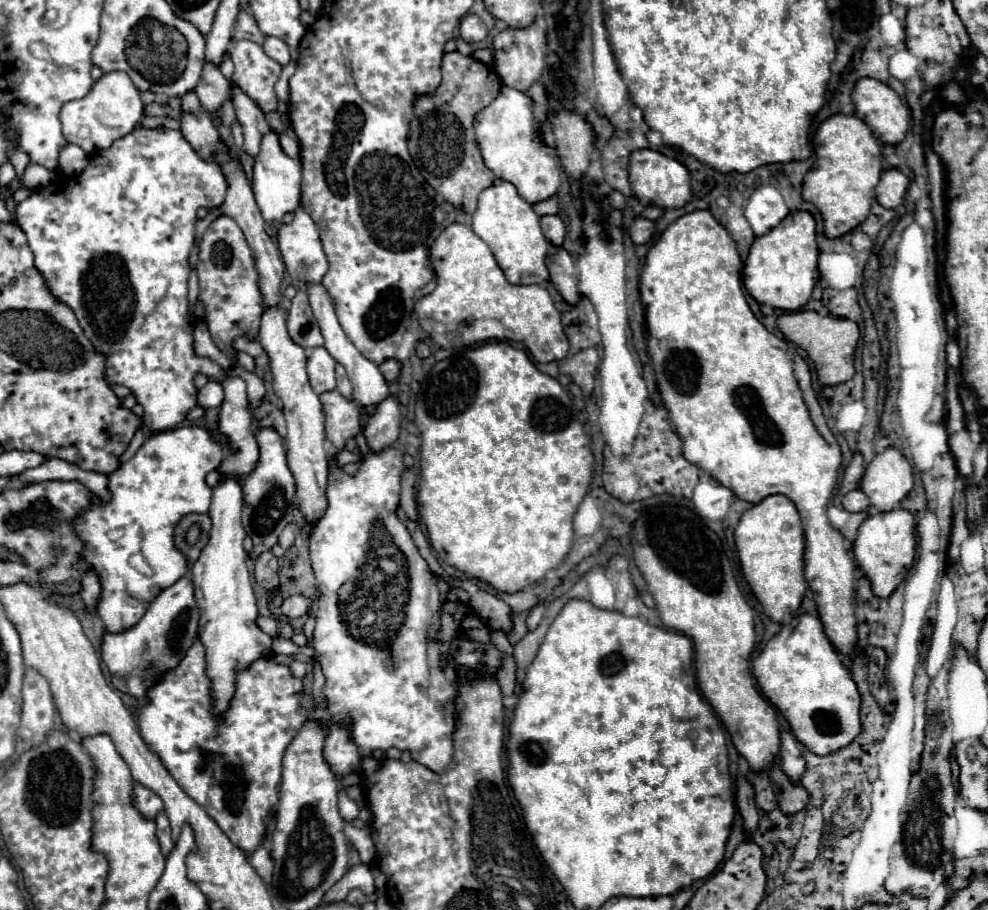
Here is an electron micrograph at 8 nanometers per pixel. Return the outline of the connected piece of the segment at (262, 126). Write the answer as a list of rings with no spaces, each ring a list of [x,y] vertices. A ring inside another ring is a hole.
[[[233,83],[233,87],[231,87],[229,93],[231,93],[231,101],[233,101],[233,107],[235,107],[237,121],[241,123],[243,135],[245,135],[243,151],[255,157],[257,151],[259,151],[261,137],[269,131],[269,125],[265,121],[265,115],[255,105],[255,101],[247,93],[243,93],[243,89],[239,85]]]

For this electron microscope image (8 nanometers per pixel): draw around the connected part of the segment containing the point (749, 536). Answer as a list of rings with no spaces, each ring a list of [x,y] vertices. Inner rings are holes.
[[[769,495],[761,503],[753,505],[743,513],[735,529],[735,543],[743,575],[763,605],[765,613],[777,623],[793,615],[799,609],[807,589],[803,577],[805,537],[793,501],[785,495]]]

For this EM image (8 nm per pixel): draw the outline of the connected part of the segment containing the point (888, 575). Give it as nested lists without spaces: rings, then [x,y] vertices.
[[[905,509],[869,515],[857,531],[853,555],[857,565],[869,577],[873,593],[877,597],[889,597],[895,591],[895,587],[905,579],[915,559],[915,517]]]

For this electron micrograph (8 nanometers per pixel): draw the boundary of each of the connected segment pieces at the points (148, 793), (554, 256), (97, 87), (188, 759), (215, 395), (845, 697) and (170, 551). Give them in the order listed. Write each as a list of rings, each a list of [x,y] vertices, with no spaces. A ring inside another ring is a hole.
[[[141,783],[135,785],[133,795],[135,795],[135,799],[133,799],[135,807],[149,819],[155,819],[155,815],[163,809],[163,801],[149,787],[145,787]]]
[[[549,245],[549,253],[545,261],[555,289],[563,295],[567,303],[577,303],[581,293],[577,289],[577,269],[571,255],[563,247]]]
[[[123,71],[103,73],[103,77],[93,83],[91,91],[83,99],[65,103],[59,113],[59,119],[63,123],[63,137],[67,139],[67,143],[79,145],[87,153],[107,149],[115,139],[131,133],[141,117],[143,103],[139,99],[139,91]]]
[[[195,641],[179,667],[175,667],[171,673],[165,673],[163,681],[151,689],[149,703],[137,709],[141,737],[147,741],[149,749],[161,757],[163,765],[167,765],[175,781],[183,785],[185,793],[203,805],[211,819],[215,819],[215,823],[221,827],[221,831],[245,853],[251,853],[265,837],[265,819],[269,809],[277,803],[283,753],[305,721],[299,709],[301,697],[303,681],[295,679],[289,667],[263,657],[249,669],[237,673],[237,693],[225,717],[211,717],[209,679],[205,677],[205,649],[199,641]]]
[[[209,381],[203,389],[199,389],[199,405],[209,409],[209,407],[219,407],[223,403],[223,387],[217,381]]]
[[[799,615],[789,625],[785,625],[761,651],[757,663],[753,661],[753,675],[757,673],[757,683],[765,697],[783,713],[789,721],[793,735],[815,755],[829,755],[847,747],[861,733],[861,699],[857,683],[853,681],[849,669],[843,665],[841,653],[833,647],[823,631],[823,623],[813,615]]]
[[[183,425],[183,427],[177,427],[177,429],[169,429],[169,431],[159,431],[159,433],[151,435],[151,437],[139,447],[139,451],[137,451],[129,461],[125,461],[115,473],[109,475],[111,501],[105,505],[105,503],[101,503],[101,501],[95,497],[91,509],[89,509],[83,517],[79,517],[79,519],[75,521],[75,529],[77,529],[77,533],[81,535],[81,539],[83,539],[83,543],[85,543],[85,547],[83,547],[83,559],[97,571],[97,575],[99,575],[99,579],[101,579],[101,585],[103,585],[103,591],[101,591],[101,597],[99,597],[97,615],[103,619],[103,625],[105,625],[107,631],[113,631],[113,633],[115,633],[115,631],[125,631],[125,629],[129,629],[131,625],[135,625],[135,623],[139,621],[139,617],[145,613],[145,609],[149,607],[149,603],[151,603],[163,589],[171,587],[177,579],[181,579],[181,577],[189,571],[189,569],[185,567],[185,557],[183,557],[183,555],[175,549],[175,545],[173,545],[173,529],[175,529],[177,521],[179,521],[183,515],[187,515],[187,513],[207,513],[207,511],[209,511],[209,505],[211,505],[211,493],[213,493],[213,491],[211,491],[211,487],[205,483],[205,477],[207,477],[209,471],[213,471],[213,469],[219,467],[219,463],[223,461],[223,457],[225,457],[223,445],[221,445],[219,441],[215,441],[213,435],[209,433],[209,429],[205,429],[205,427]]]

